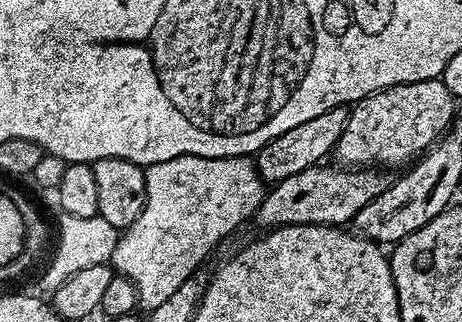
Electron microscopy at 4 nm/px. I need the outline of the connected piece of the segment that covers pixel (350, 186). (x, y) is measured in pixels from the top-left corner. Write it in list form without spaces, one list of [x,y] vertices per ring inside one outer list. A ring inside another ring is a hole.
[[[314,166],[291,174],[291,178],[276,181],[266,191],[265,201],[259,206],[255,217],[262,229],[276,228],[282,224],[332,224],[345,226],[353,222],[359,210],[367,206],[377,195],[383,194],[390,183],[381,170],[366,166],[352,169],[348,166],[325,168]]]

